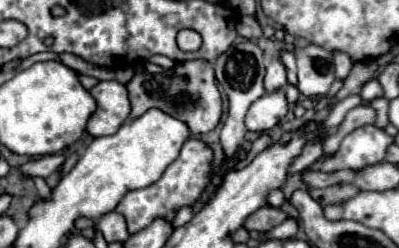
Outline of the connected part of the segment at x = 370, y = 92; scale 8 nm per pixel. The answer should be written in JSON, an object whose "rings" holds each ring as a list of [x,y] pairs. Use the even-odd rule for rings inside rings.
{"rings":[[[371,79],[371,81],[367,81],[367,83],[363,85],[361,97],[365,99],[365,103],[369,103],[369,101],[373,101],[373,99],[379,99],[379,97],[383,97],[383,87],[379,85],[377,79]]]}

